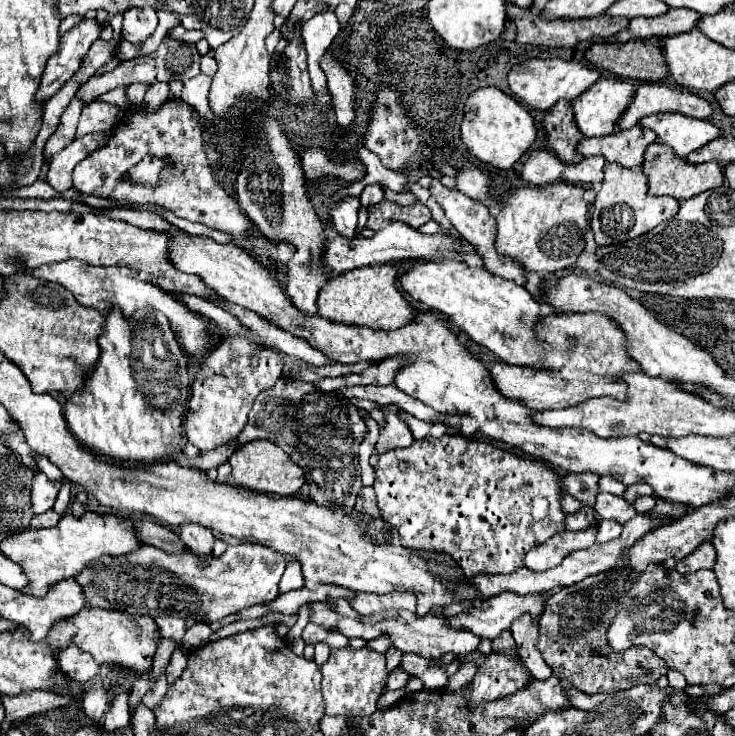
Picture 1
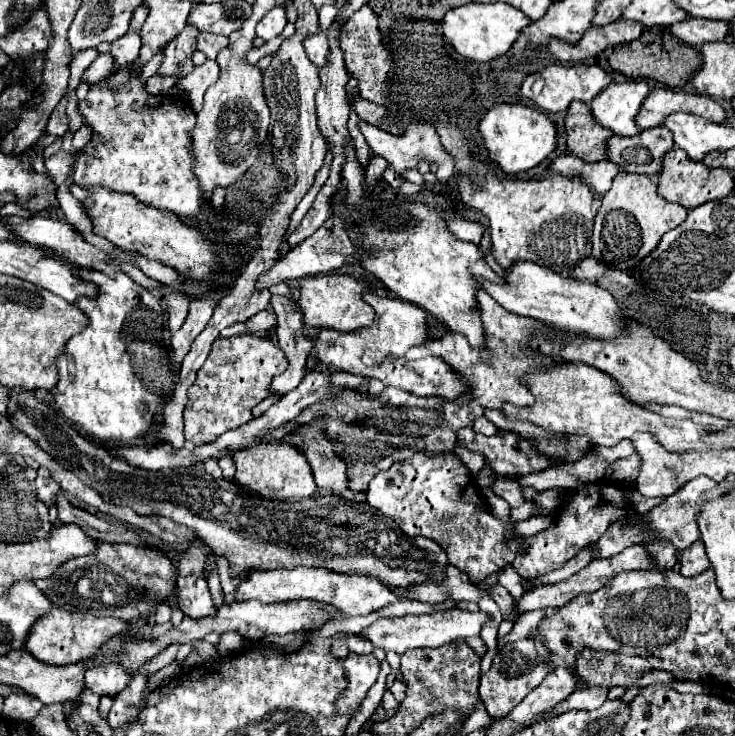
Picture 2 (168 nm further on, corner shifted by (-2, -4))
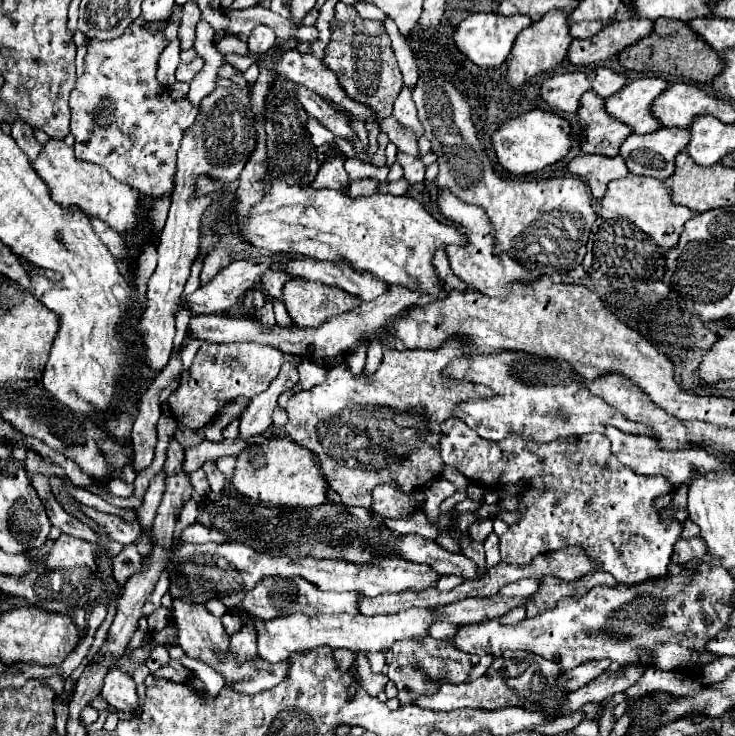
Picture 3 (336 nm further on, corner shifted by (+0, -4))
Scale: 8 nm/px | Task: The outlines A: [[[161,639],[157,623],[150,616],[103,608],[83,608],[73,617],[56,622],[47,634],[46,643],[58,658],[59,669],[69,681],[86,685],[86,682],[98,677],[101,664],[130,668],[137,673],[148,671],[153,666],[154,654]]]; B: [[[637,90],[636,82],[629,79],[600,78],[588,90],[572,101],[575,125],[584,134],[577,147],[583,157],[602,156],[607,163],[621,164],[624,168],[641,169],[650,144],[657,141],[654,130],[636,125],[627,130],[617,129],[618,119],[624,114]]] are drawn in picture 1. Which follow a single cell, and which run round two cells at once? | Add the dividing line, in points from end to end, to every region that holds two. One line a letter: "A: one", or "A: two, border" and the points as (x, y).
A: two, border (57, 656), (58, 652), (65, 645), (74, 643), (100, 664)
B: two, border (618, 130), (605, 135), (585, 137)

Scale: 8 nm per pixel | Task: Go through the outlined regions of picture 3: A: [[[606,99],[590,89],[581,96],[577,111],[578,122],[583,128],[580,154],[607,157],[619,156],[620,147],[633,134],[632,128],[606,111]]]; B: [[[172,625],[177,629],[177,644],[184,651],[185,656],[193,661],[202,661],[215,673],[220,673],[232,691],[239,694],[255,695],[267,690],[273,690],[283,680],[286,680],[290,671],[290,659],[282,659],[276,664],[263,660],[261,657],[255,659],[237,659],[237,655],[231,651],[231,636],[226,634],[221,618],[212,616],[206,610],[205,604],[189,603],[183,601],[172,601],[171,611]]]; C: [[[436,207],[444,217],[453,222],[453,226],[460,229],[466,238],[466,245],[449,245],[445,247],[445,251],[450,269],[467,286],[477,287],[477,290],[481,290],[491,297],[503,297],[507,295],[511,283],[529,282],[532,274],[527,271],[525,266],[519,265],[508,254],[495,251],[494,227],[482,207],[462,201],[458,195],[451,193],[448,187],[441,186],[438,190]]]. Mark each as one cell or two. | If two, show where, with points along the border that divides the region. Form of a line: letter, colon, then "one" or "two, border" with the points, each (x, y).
A: one
B: one
C: one

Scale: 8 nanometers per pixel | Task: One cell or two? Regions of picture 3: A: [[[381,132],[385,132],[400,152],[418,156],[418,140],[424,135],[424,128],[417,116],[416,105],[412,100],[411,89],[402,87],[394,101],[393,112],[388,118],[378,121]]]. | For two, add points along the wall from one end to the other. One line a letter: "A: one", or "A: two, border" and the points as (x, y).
A: two, border (391, 116), (409, 127), (418, 137)

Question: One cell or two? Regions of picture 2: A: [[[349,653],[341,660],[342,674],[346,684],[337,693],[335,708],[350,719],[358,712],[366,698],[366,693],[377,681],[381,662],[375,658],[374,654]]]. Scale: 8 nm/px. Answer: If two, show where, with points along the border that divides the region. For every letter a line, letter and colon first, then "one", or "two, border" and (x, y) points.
A: one

